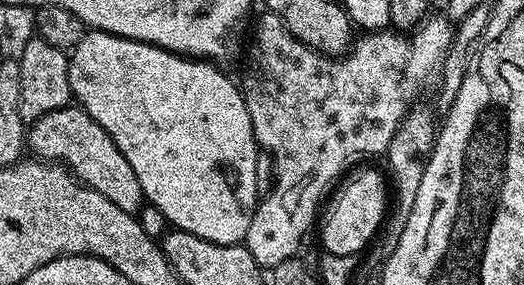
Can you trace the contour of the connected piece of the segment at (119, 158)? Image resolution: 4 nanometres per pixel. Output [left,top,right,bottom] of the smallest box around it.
[28,104,144,215]

